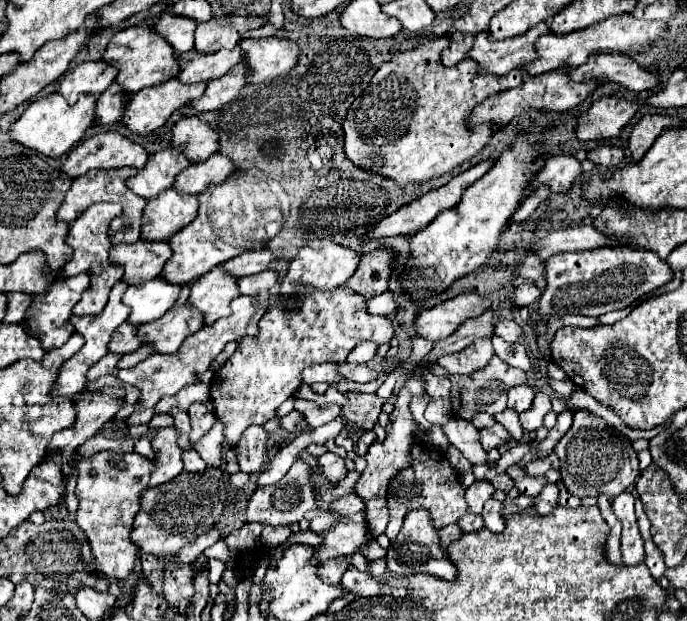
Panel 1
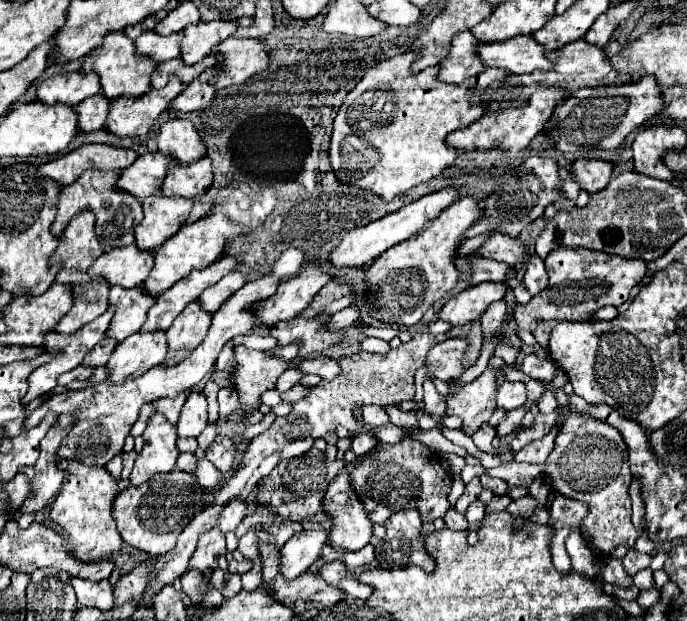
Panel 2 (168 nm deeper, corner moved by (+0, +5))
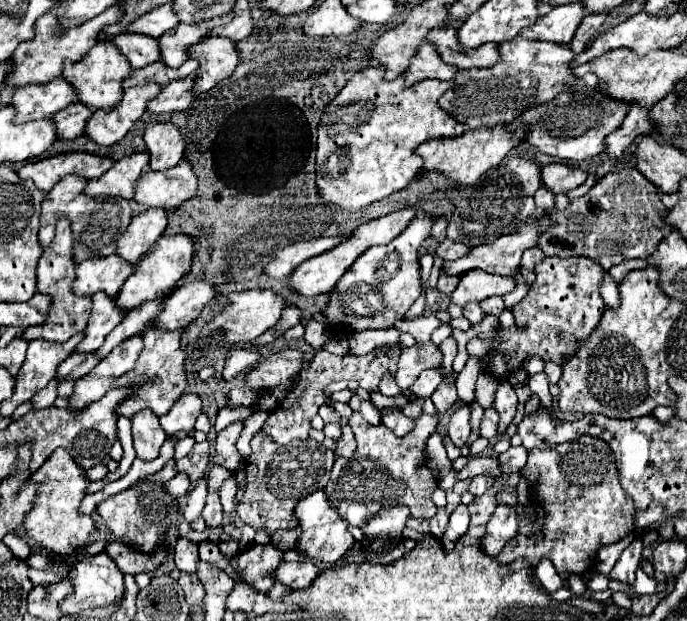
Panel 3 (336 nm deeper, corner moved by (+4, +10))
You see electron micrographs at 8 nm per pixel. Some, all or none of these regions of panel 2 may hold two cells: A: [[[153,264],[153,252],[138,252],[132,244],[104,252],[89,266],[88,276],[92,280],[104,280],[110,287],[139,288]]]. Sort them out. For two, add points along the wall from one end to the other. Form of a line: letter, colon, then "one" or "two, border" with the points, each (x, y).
A: one

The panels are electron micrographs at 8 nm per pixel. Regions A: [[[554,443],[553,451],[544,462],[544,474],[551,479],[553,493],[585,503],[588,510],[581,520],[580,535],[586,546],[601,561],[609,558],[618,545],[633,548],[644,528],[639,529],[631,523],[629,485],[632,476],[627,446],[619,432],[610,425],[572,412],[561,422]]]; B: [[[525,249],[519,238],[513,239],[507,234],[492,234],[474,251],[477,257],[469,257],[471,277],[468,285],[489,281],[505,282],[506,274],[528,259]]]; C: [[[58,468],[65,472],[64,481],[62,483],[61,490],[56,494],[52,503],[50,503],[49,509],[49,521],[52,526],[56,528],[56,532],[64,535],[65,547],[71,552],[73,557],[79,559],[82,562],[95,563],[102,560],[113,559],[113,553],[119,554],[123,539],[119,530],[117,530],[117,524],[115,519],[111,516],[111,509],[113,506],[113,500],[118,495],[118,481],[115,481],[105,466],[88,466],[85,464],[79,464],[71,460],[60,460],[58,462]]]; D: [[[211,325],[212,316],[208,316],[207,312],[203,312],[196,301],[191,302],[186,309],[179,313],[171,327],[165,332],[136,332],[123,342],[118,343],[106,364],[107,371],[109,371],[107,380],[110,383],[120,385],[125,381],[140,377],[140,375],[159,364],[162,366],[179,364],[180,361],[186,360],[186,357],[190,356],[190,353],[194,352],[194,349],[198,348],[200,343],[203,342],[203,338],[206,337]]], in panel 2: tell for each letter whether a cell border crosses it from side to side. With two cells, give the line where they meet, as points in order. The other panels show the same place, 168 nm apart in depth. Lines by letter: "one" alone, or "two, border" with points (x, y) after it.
A: one
B: two, border (477, 257), (481, 256), (483, 258), (499, 260), (512, 267)
C: one
D: two, border (164, 332), (163, 335), (166, 338), (167, 349), (162, 361), (159, 363)

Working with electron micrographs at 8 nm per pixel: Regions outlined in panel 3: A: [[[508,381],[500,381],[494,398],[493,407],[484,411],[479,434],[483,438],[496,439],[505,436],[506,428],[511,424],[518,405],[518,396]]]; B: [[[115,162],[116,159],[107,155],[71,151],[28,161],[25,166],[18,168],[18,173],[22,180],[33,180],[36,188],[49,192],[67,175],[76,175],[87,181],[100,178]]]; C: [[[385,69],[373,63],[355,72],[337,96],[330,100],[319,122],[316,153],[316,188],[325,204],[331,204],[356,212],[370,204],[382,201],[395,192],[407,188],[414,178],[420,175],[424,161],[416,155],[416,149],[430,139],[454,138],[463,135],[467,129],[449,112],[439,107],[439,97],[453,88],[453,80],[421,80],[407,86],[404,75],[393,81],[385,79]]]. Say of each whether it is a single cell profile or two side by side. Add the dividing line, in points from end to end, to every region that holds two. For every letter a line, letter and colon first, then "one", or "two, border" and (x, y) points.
A: two, border (492, 408), (499, 415), (497, 436)
B: one
C: one

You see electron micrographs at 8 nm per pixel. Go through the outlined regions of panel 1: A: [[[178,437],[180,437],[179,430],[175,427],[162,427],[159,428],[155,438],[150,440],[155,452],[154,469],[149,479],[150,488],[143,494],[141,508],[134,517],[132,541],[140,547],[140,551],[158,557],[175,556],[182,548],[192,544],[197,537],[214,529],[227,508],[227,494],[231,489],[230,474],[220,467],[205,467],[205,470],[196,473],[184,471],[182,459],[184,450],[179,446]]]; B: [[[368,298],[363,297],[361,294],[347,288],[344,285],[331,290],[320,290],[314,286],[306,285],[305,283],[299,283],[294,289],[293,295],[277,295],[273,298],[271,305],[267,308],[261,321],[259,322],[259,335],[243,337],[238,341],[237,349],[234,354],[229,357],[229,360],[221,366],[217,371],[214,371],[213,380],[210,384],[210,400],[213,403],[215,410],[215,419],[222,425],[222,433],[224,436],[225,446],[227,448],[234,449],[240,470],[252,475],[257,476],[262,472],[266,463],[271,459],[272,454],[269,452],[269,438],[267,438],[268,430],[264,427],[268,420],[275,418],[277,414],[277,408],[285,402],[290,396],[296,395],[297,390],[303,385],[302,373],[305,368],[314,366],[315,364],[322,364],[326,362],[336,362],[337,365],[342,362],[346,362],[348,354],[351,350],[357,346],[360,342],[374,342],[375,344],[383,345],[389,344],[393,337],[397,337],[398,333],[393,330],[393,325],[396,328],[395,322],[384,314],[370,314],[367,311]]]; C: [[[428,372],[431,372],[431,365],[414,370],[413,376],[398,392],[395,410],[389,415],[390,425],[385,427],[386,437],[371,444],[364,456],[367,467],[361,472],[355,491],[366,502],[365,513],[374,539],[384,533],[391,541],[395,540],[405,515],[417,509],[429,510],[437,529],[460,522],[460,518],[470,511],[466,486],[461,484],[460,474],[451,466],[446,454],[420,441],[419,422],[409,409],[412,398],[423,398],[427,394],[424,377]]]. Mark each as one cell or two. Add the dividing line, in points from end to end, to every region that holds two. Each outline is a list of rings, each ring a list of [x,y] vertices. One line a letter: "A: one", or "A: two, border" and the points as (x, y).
A: two, border (183, 471), (162, 484), (150, 487)
B: two, border (263, 425), (252, 424), (242, 434), (234, 449)
C: two, border (419, 441), (411, 448), (410, 464), (389, 485), (386, 494), (389, 516), (384, 533)

